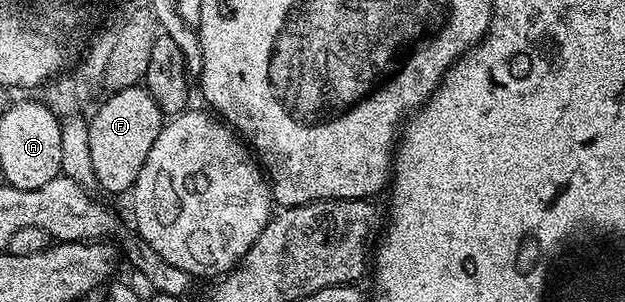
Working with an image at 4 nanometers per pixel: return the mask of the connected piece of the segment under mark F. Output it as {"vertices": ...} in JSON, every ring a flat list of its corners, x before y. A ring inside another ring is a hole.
{"vertices":[[146,86,130,87,112,91,108,99,95,111,95,116,87,123,89,133,89,157,93,165,95,183,111,195,130,192,149,149,161,133,165,116,163,110,153,101]]}

